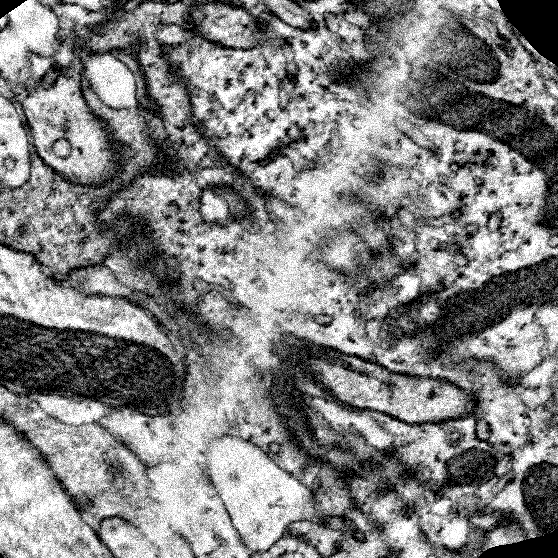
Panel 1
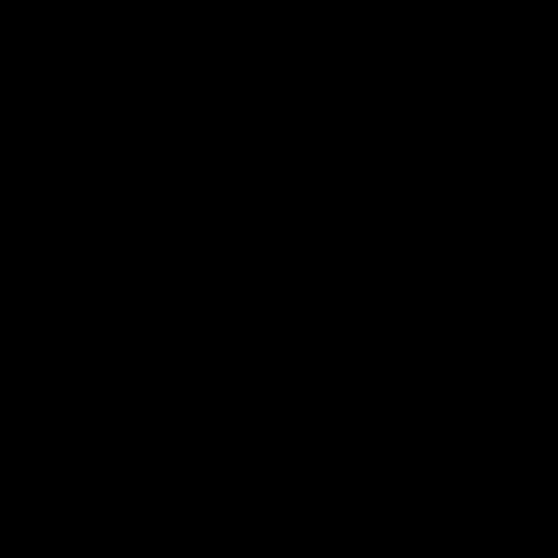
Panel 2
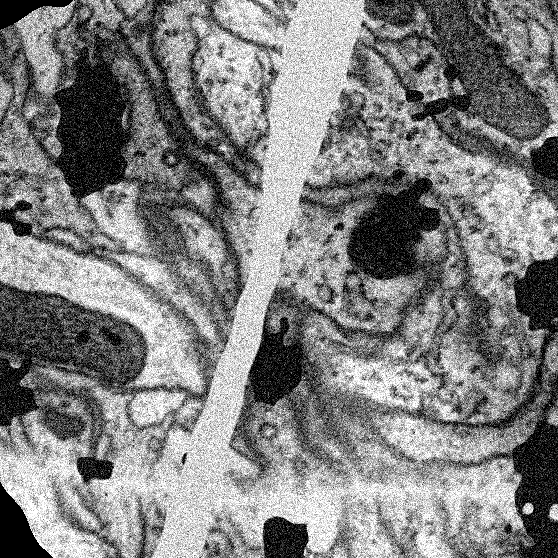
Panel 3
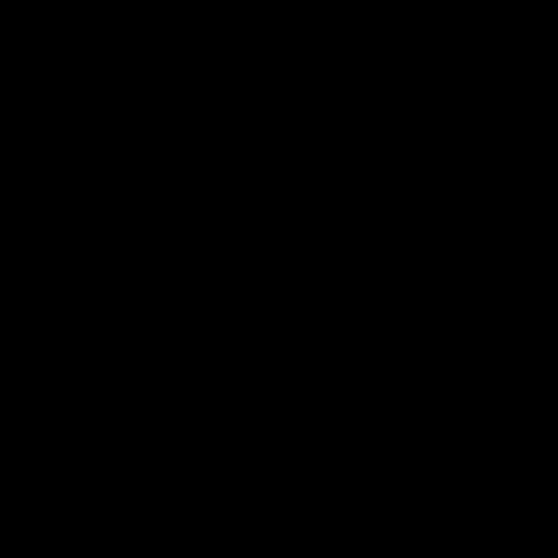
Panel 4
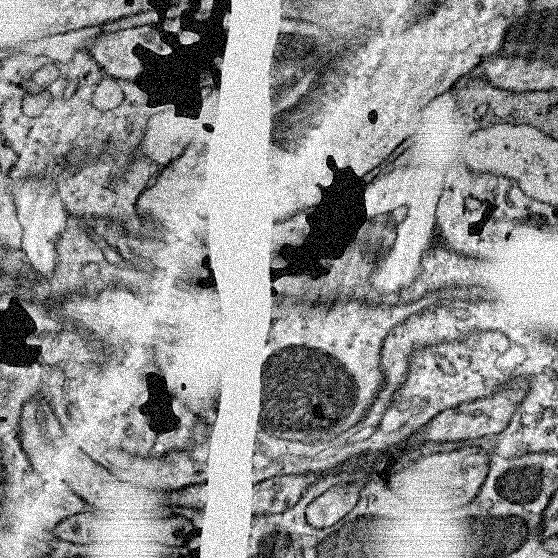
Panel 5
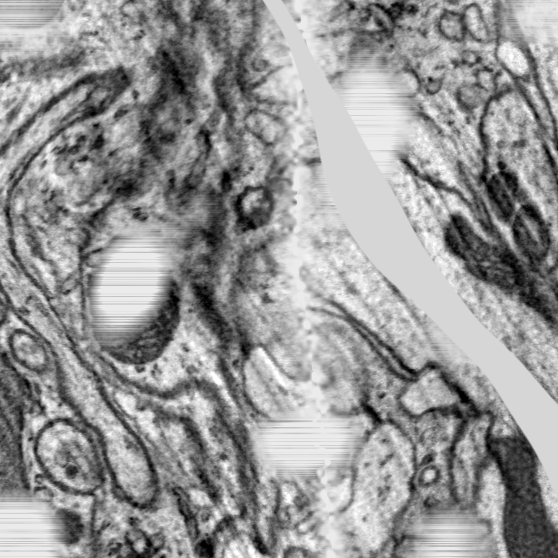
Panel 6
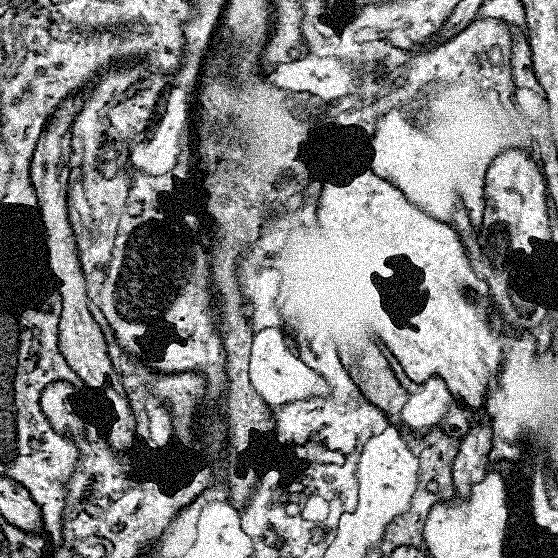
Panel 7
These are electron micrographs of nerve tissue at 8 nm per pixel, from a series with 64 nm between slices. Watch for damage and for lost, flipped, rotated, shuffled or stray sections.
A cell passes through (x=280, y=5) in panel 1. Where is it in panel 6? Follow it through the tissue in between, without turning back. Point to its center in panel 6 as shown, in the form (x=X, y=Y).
(x=53, y=447)

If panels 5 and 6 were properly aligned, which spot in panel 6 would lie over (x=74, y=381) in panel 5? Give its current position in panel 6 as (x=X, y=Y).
(x=153, y=115)

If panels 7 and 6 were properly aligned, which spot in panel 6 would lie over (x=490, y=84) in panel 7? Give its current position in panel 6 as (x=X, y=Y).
(x=471, y=45)

